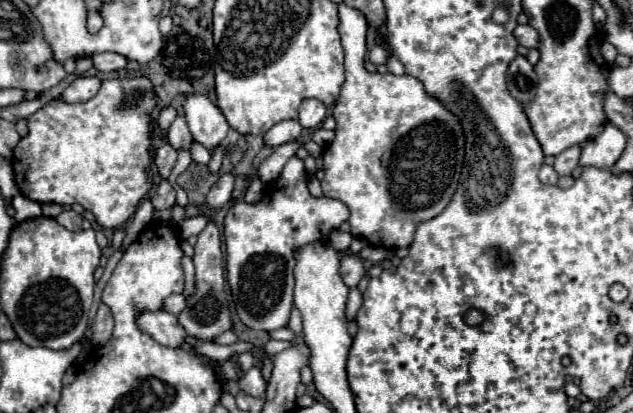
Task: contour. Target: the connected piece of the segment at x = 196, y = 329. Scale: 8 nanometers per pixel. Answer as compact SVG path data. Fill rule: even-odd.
M209 221L207 227L199 233L197 245L195 245L195 295L187 299L187 309L177 317L179 323L185 327L185 331L201 341L209 341L223 331L231 329L231 303L229 295L225 291L225 279L223 279L223 253L221 253L221 235L215 221Z

